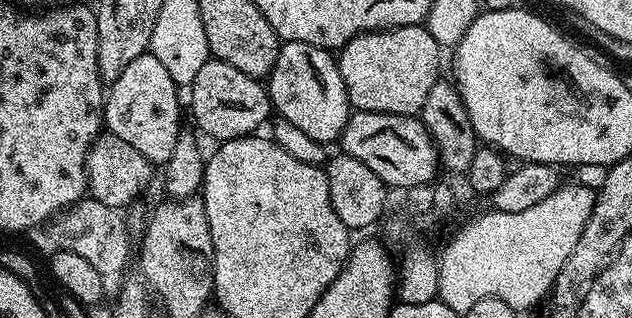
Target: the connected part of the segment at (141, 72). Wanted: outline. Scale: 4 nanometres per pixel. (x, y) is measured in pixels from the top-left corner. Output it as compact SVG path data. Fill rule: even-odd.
M152 53L135 57L135 61L131 61L131 65L123 69L123 73L119 73L117 80L108 84L103 108L103 123L108 134L119 137L119 141L127 141L127 145L133 146L134 149L139 149L139 153L143 153L143 157L147 157L150 163L164 165L167 157L171 157L175 141L183 129L181 123L183 103L182 100L181 103L177 100L177 94L179 94L177 83L171 81L171 73L167 73L166 67L159 62L159 57L155 57Z

